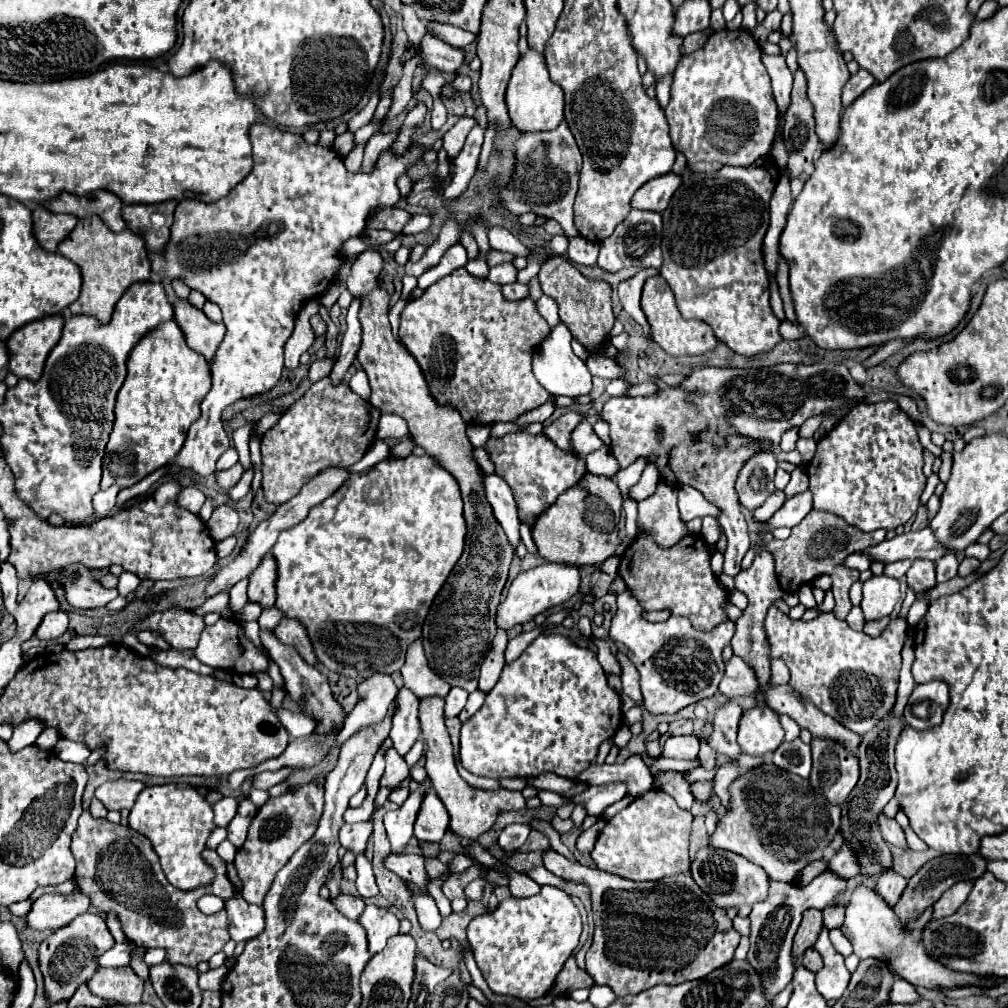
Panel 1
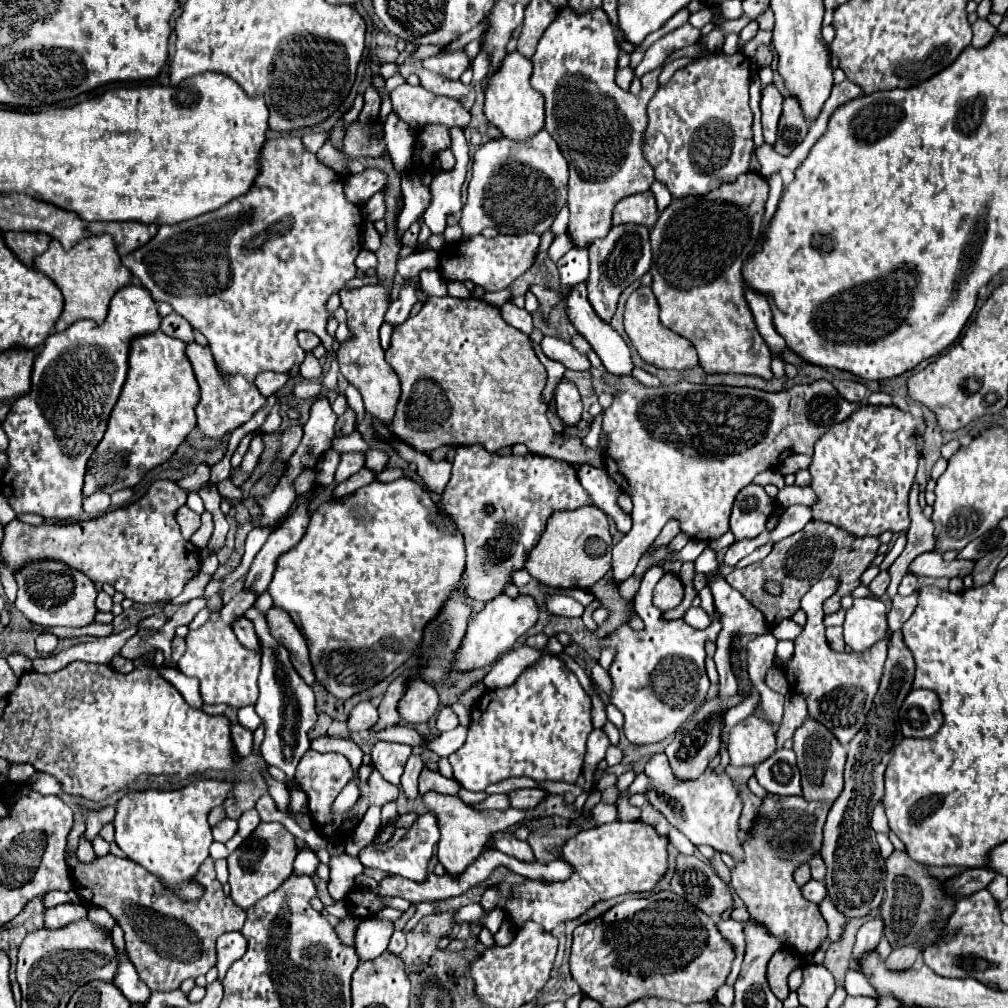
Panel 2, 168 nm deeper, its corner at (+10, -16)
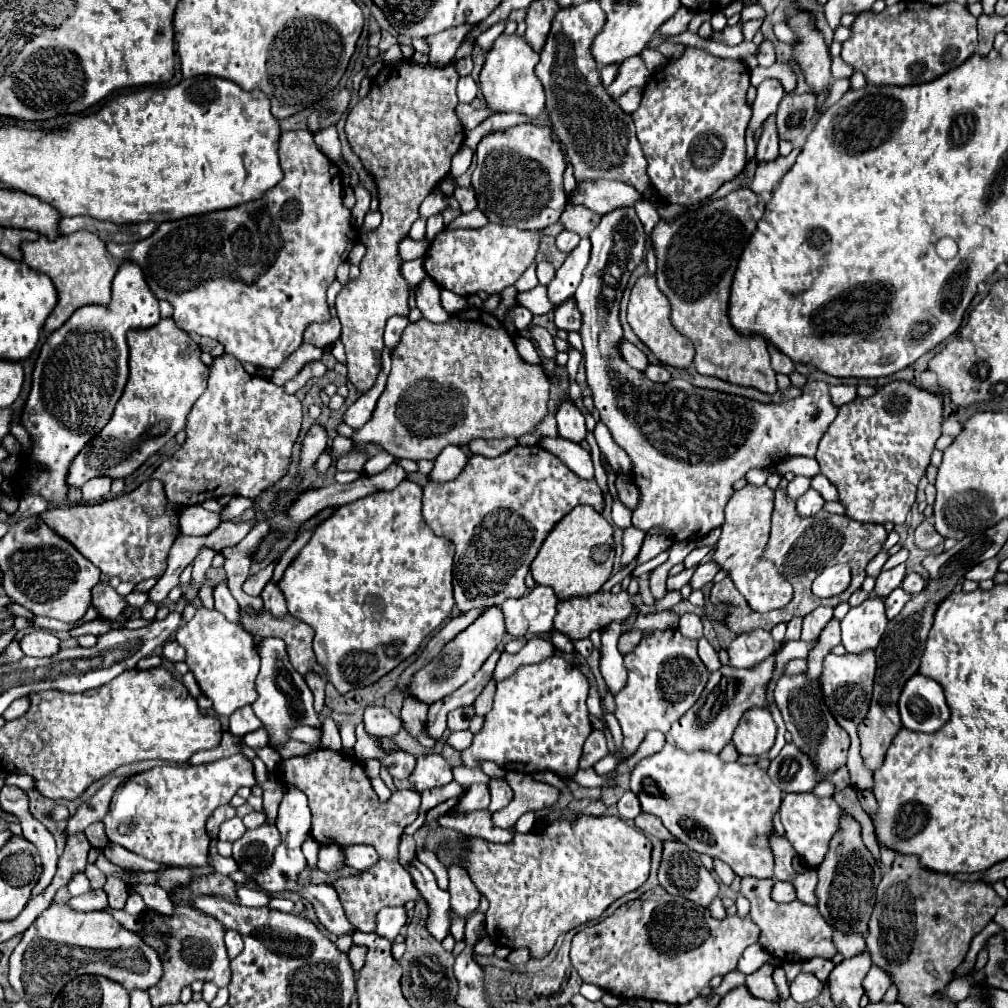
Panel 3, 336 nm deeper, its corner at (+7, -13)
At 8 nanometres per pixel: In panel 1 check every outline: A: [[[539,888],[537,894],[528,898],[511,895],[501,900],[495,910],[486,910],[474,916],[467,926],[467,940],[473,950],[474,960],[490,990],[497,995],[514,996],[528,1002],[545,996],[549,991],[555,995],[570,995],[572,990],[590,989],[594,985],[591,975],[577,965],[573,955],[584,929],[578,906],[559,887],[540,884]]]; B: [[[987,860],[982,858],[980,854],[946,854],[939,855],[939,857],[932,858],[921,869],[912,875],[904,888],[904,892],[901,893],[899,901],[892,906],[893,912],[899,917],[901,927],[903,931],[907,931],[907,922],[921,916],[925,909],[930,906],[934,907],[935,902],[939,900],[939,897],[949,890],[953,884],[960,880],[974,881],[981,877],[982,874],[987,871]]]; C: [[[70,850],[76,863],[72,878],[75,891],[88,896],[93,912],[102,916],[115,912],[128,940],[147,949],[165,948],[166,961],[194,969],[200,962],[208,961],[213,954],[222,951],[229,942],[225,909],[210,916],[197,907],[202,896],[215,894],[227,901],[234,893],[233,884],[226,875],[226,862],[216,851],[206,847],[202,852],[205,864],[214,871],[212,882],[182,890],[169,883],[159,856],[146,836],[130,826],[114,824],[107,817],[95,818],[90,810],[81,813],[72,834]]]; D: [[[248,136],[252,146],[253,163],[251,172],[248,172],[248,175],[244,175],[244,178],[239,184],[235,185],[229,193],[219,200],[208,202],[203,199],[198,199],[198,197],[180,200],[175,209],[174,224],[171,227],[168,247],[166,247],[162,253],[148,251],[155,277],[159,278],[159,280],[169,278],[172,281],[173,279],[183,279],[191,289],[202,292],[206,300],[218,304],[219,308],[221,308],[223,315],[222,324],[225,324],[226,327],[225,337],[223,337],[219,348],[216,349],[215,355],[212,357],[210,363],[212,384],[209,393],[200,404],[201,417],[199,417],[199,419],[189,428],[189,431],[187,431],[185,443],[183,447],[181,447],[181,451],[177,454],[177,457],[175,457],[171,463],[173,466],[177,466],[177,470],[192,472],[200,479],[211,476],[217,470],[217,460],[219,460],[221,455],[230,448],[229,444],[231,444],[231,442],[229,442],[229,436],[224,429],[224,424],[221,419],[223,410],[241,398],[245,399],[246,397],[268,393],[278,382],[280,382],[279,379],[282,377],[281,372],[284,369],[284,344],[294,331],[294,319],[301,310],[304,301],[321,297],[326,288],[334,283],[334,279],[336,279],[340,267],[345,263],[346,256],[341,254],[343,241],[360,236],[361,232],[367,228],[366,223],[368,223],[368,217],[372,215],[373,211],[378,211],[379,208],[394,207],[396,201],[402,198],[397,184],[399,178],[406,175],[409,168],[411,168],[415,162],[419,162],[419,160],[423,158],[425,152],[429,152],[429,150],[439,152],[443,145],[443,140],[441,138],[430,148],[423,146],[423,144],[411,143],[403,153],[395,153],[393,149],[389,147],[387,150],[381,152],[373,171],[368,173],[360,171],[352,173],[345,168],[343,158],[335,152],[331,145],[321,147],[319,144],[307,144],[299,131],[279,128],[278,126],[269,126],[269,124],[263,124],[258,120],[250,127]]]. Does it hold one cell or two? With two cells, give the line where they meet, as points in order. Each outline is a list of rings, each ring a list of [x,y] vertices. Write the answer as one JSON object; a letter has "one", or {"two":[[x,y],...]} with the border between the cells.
{"A":{"two":[[572,955],[564,962],[556,975],[552,990]]},"B":"one","C":"one","D":"one"}

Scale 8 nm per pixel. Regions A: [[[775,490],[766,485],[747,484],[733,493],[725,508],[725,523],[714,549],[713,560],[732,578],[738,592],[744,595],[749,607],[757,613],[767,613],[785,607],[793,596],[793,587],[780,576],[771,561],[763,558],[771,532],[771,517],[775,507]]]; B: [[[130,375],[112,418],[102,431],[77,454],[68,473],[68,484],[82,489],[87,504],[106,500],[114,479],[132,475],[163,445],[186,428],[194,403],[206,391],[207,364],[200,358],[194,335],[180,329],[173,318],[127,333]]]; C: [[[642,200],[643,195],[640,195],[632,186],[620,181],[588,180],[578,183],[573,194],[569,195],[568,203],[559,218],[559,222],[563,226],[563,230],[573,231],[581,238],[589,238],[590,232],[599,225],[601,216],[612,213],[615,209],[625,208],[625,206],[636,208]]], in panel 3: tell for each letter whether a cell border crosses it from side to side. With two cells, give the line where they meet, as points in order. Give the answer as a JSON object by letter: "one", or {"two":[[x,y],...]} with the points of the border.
{"A":"one","B":{"two":[[112,480],[104,476],[95,476],[81,488]]},"C":{"two":[[568,203],[582,204],[600,216]]}}

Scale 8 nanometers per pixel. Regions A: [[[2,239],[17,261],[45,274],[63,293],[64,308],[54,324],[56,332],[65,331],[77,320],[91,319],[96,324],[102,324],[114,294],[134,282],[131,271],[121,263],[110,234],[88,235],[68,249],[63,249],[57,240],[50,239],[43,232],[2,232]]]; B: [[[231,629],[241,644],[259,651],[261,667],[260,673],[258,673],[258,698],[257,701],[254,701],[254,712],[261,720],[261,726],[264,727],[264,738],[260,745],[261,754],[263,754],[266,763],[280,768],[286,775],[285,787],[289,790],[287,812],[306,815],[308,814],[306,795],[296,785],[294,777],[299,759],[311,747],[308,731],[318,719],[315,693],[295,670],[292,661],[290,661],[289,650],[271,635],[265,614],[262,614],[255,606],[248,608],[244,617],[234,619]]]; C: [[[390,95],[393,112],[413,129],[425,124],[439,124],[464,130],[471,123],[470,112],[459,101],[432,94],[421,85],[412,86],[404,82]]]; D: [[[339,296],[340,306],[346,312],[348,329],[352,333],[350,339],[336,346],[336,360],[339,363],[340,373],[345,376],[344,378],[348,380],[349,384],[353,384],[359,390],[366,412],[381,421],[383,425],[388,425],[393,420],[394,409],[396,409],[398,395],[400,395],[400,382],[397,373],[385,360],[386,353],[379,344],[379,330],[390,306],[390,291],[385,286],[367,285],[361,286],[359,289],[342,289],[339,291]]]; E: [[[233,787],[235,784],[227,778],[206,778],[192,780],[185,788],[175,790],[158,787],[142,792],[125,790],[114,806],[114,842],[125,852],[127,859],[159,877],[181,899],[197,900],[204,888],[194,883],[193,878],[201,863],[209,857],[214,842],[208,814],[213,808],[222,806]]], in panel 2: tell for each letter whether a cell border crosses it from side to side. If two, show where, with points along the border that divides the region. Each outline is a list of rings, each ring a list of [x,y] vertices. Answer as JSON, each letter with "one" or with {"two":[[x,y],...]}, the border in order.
{"A":{"two":[[50,239],[45,249],[32,260],[34,266]]},"B":{"two":[[244,617],[252,624],[257,638],[258,649]]},"C":"one","D":"one","E":"one"}

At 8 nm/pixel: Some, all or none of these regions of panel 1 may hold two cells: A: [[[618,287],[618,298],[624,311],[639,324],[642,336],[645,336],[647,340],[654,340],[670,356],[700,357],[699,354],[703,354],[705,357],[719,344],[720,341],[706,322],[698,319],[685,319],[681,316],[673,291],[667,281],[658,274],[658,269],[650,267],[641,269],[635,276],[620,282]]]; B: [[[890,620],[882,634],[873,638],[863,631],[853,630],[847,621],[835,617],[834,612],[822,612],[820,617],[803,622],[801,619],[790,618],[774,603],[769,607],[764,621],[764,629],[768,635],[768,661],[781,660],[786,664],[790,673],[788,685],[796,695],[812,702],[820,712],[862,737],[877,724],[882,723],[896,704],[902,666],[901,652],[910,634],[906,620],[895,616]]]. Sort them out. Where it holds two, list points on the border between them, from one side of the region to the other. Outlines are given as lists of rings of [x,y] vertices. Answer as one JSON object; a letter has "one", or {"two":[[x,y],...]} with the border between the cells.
{"A":{"two":[[657,274],[651,275],[643,283],[640,297],[641,308],[653,339]]},"B":"one"}

